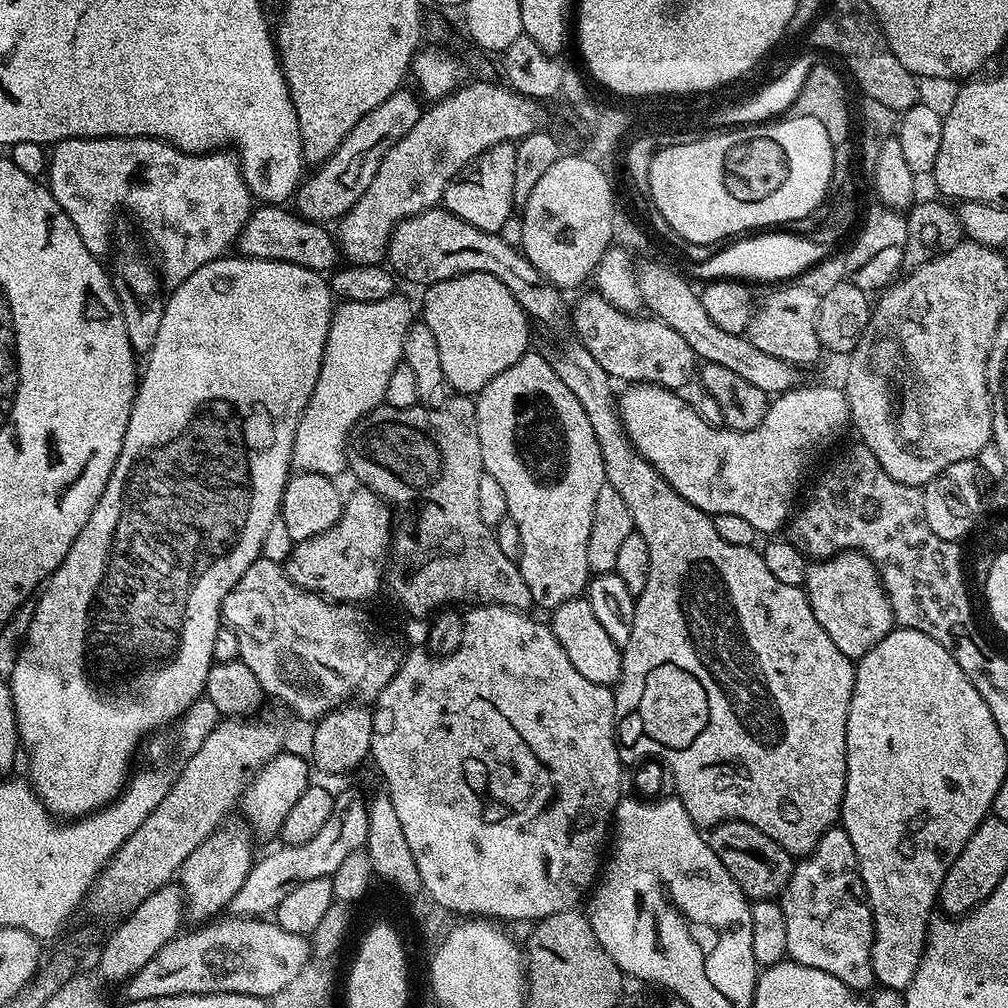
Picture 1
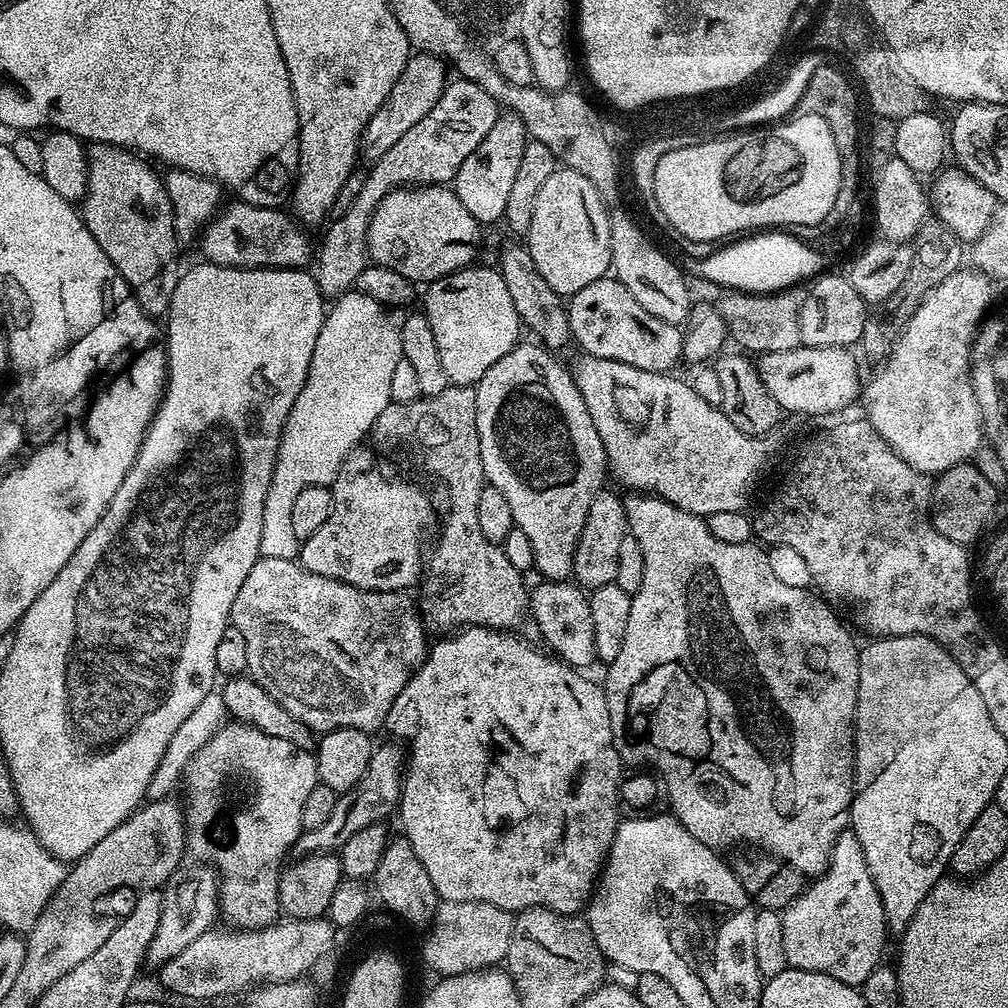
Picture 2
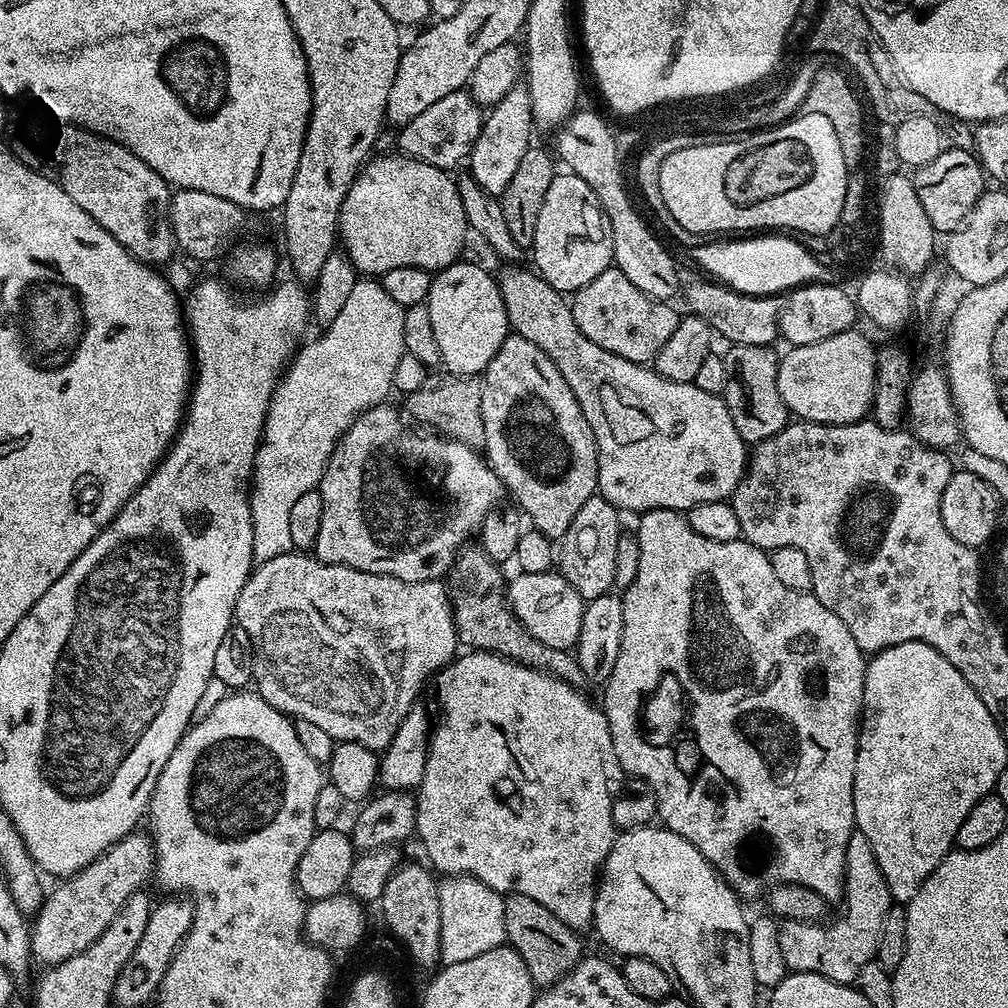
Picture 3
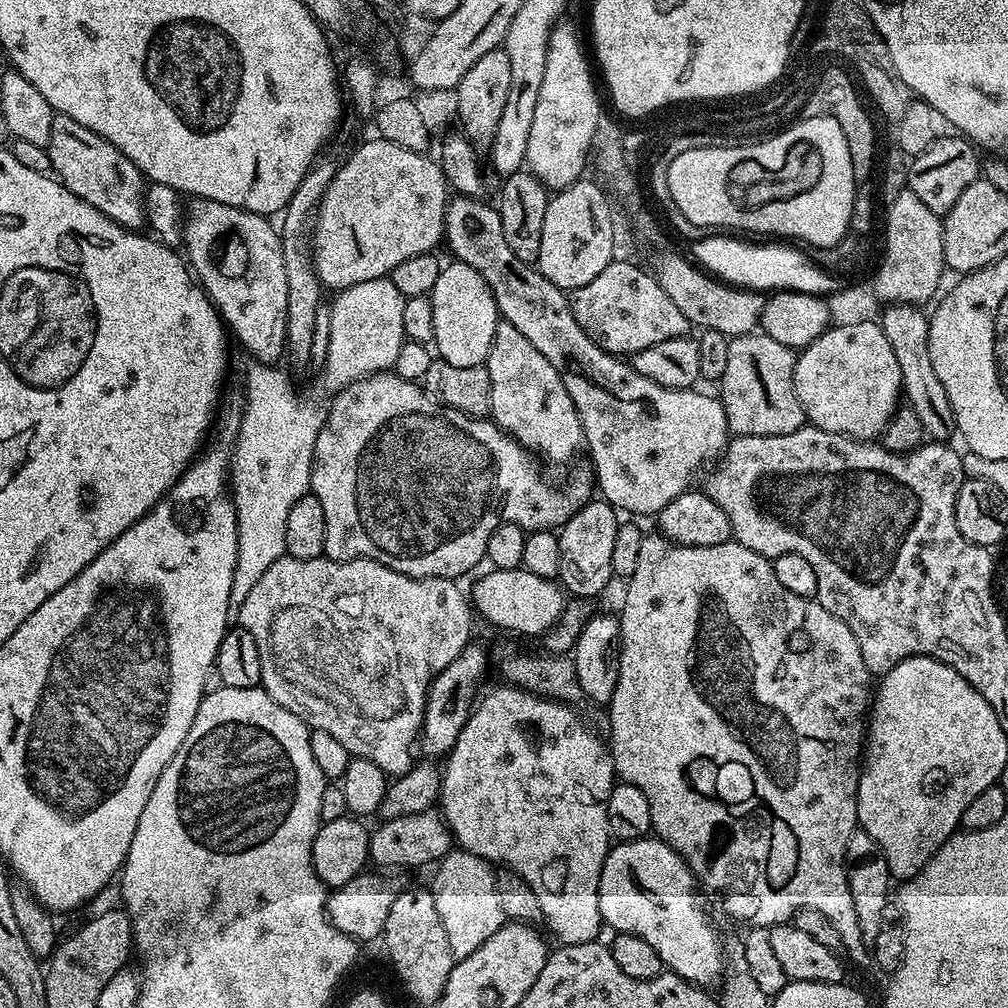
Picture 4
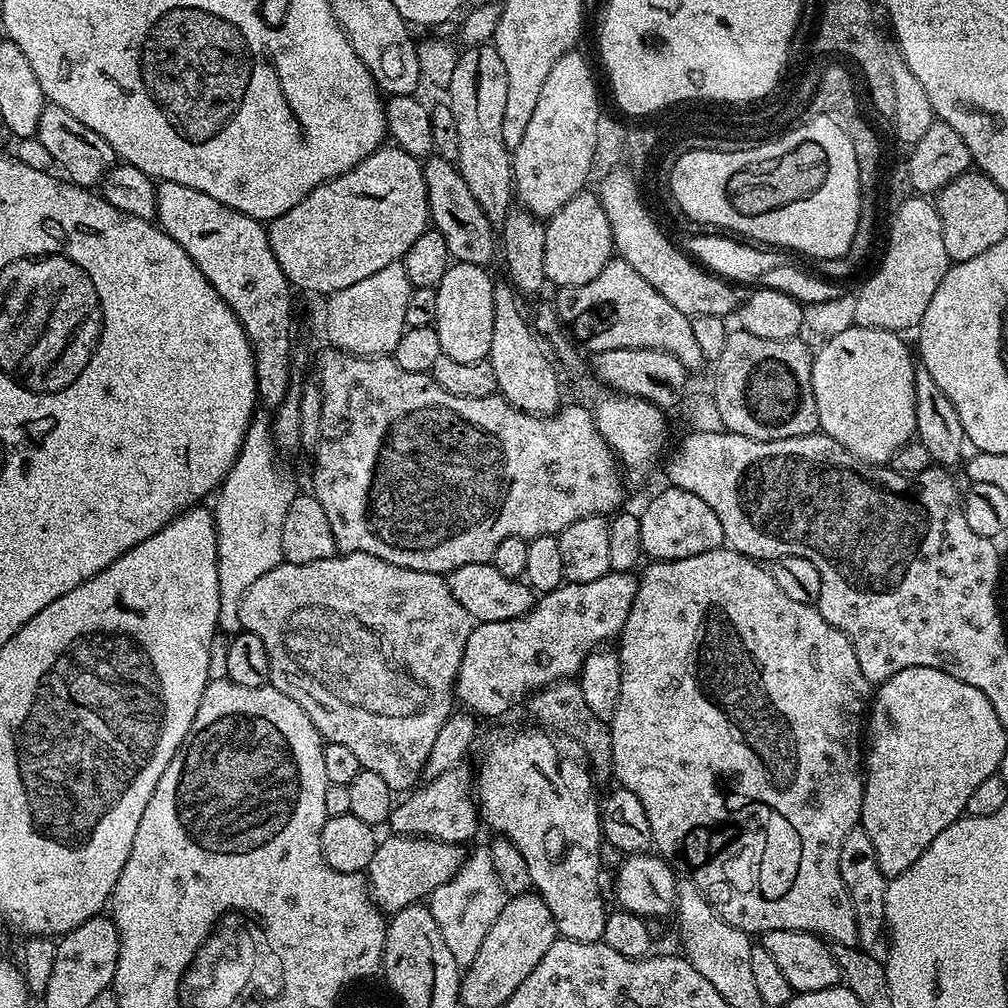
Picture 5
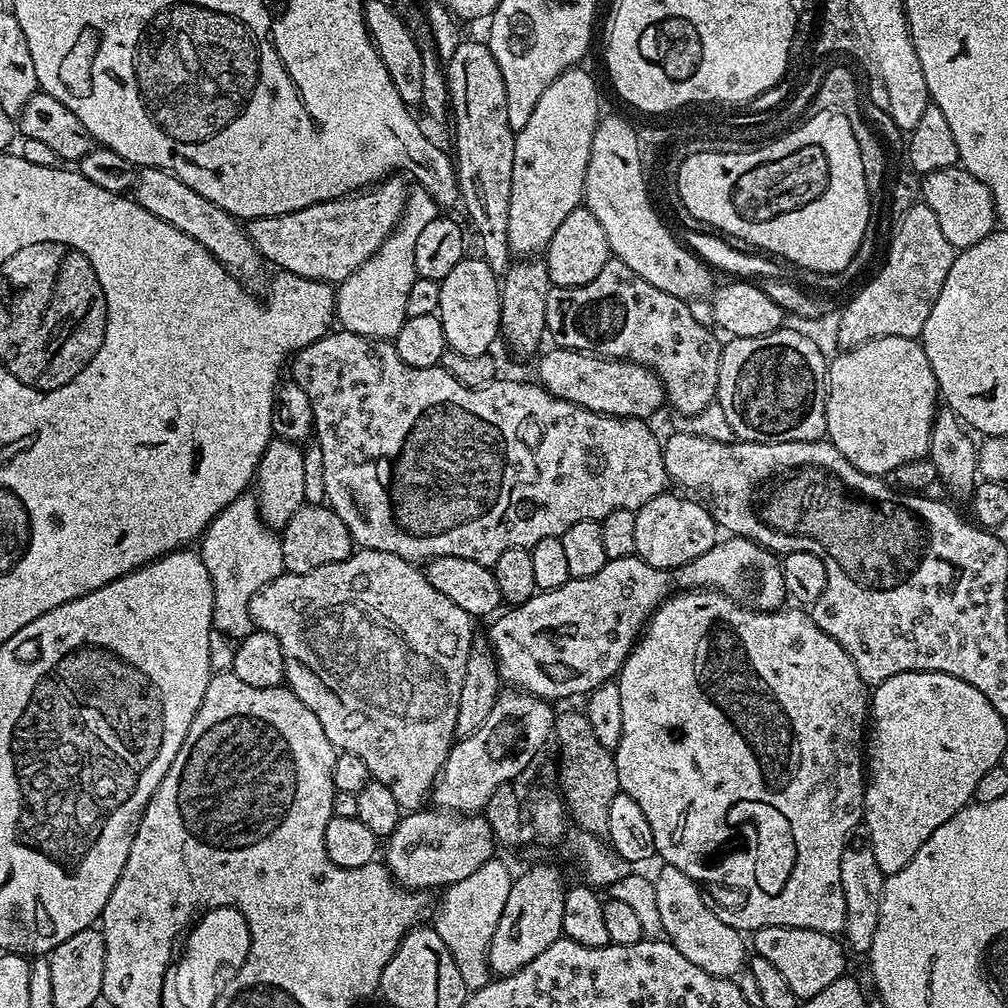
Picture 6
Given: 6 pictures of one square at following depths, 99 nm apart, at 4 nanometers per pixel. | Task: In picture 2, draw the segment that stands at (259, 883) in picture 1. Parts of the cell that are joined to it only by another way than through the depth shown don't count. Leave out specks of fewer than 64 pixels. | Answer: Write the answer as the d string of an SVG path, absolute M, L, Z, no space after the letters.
M377 743L372 749L370 766L366 766L366 774L358 778L358 782L350 790L339 793L334 806L334 814L322 822L322 826L311 830L301 831L296 839L295 851L300 854L314 852L335 853L351 838L363 830L365 826L379 824L385 818L397 811L400 802L400 786L404 783L404 770L406 767L406 752L403 747L396 744Z

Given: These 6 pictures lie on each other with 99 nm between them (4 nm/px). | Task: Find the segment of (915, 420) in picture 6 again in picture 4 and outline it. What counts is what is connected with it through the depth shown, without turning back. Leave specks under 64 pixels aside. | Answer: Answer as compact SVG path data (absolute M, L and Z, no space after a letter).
M875 319L850 326L829 326L797 355L793 380L798 402L802 402L802 410L811 427L865 442L875 441L883 433L902 400L902 370L898 370L890 341Z

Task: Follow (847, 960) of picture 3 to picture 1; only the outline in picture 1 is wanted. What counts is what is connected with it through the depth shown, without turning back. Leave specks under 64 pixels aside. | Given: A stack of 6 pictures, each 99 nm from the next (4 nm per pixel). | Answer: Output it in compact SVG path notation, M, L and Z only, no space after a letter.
M843 826L826 830L818 846L795 861L792 877L779 901L782 914L786 914L787 959L814 970L826 970L826 974L834 974L838 982L861 994L876 984L872 969L872 911L864 893L854 845Z

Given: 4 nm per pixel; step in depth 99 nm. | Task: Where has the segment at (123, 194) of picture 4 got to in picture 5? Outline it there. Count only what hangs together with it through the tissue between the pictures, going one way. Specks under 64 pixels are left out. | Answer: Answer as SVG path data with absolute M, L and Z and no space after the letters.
M45 103L42 114L38 118L35 137L42 142L42 146L46 146L46 150L50 150L53 165L61 168L59 171L71 183L78 184L82 188L99 185L118 160L115 150L110 146L110 142L106 142L106 138L94 134L90 126L78 122L74 114L66 114L66 110L62 110L62 106L57 104Z

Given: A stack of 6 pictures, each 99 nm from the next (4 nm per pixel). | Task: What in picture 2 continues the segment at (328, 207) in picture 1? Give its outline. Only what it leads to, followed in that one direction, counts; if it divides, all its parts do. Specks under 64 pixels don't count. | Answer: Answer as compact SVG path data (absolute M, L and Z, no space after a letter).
M409 55L402 74L398 74L398 82L394 82L394 90L386 94L386 102L382 102L382 106L378 106L378 110L366 122L359 146L363 159L365 156L366 161L373 162L382 158L386 150L394 145L410 126L414 126L430 112L430 108L438 102L446 85L444 68L446 69L445 61L438 56Z

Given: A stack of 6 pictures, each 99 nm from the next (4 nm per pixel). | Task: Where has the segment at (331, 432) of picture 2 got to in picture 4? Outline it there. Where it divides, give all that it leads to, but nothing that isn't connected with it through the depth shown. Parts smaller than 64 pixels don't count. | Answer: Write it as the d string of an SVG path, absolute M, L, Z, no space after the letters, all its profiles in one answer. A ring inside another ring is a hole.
M390 278L358 282L358 286L337 291L335 296L336 301L330 304L330 344L322 379L332 390L339 390L346 384L361 380L363 376L387 372L395 365L398 350L402 350L406 339L402 330L402 306L406 298ZM253 363L248 372L248 394L242 406L240 430L230 457L230 495L236 511L238 526L238 558L234 566L234 584L230 586L229 617L239 617L246 594L258 583L258 578L274 566L285 555L286 517L289 516L294 502L309 495L312 486L312 459L318 434L324 425L325 409L308 408L304 400L296 397L292 380L283 372L283 367Z

